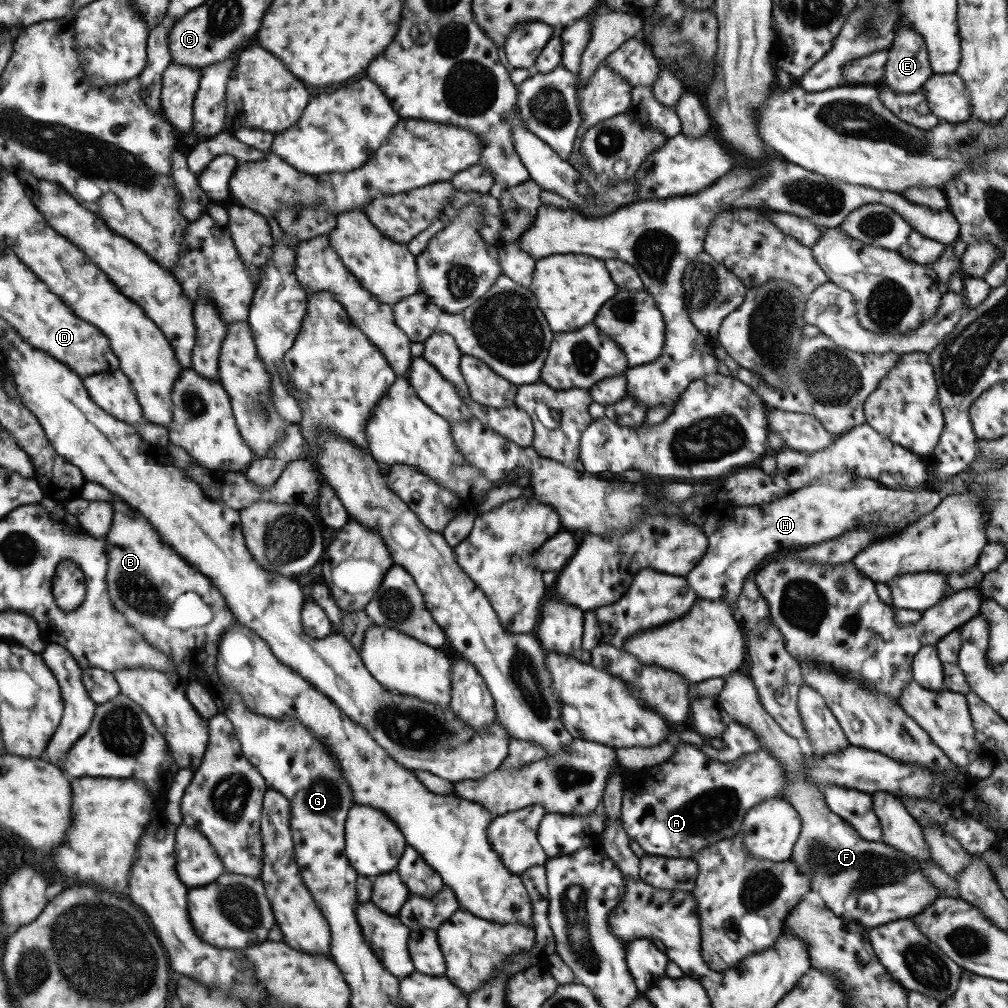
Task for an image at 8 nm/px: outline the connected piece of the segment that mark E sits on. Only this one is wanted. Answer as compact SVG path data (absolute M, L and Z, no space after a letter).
M895 26L895 36L887 48L887 60L880 84L895 94L922 88L930 69L925 43L920 34L906 26Z

